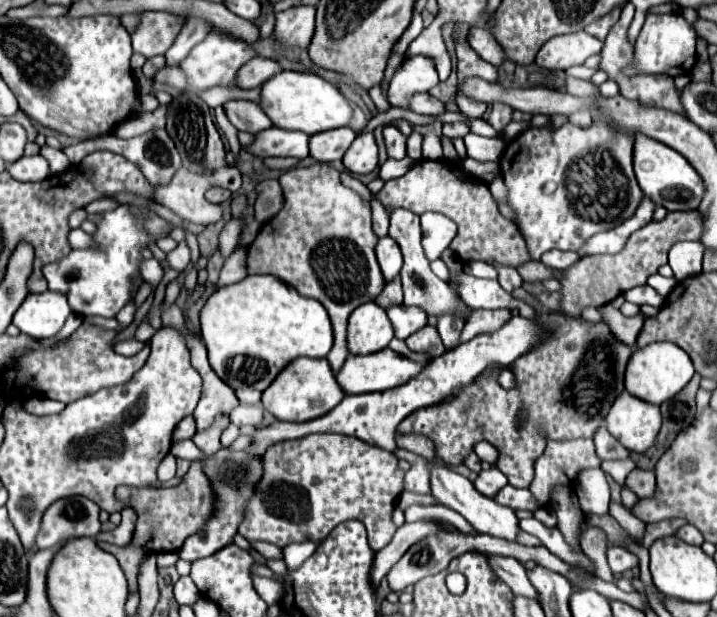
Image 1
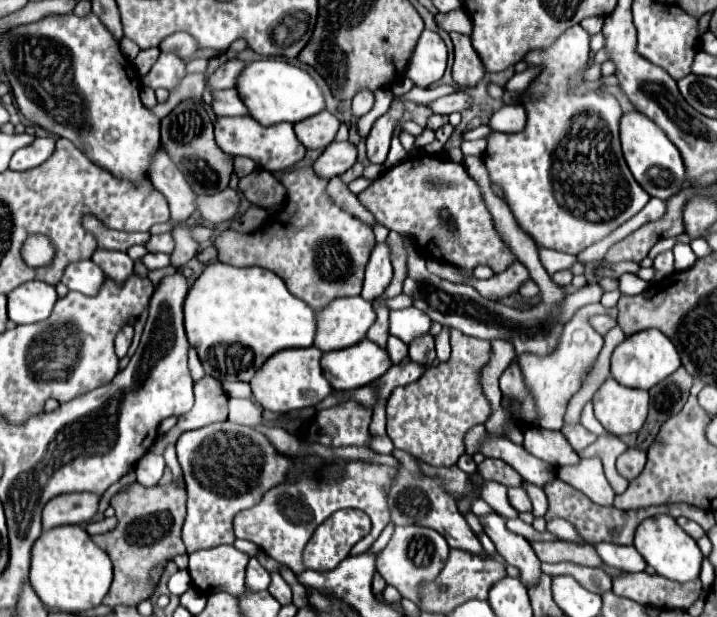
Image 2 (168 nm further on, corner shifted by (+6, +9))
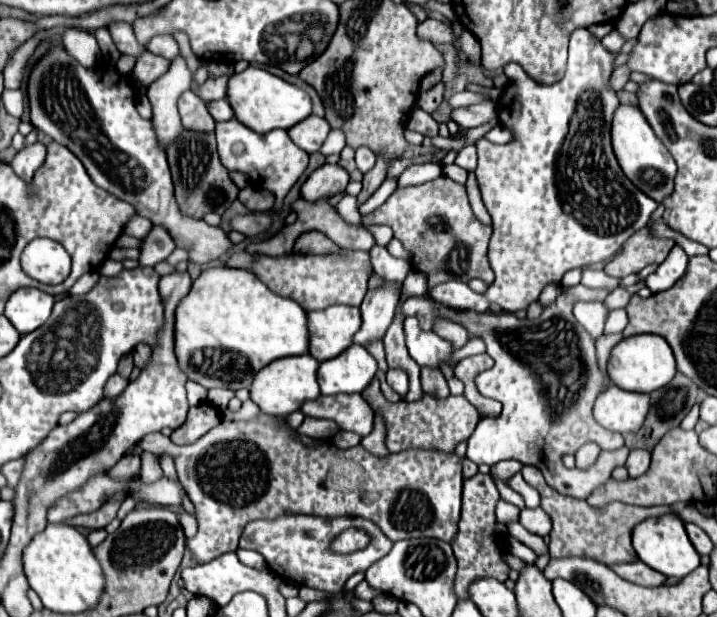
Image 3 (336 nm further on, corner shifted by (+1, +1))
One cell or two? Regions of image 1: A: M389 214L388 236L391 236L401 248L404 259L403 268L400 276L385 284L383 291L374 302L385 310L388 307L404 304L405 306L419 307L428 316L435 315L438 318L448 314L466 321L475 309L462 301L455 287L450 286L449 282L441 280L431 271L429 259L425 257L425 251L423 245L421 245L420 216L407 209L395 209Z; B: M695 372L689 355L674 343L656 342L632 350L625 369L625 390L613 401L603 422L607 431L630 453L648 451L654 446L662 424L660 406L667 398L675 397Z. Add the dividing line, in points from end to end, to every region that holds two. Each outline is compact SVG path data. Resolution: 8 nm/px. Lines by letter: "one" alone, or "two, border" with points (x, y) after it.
A: two, border (400, 276), (399, 281), (404, 303)
B: two, border (625, 390), (642, 398), (659, 406)

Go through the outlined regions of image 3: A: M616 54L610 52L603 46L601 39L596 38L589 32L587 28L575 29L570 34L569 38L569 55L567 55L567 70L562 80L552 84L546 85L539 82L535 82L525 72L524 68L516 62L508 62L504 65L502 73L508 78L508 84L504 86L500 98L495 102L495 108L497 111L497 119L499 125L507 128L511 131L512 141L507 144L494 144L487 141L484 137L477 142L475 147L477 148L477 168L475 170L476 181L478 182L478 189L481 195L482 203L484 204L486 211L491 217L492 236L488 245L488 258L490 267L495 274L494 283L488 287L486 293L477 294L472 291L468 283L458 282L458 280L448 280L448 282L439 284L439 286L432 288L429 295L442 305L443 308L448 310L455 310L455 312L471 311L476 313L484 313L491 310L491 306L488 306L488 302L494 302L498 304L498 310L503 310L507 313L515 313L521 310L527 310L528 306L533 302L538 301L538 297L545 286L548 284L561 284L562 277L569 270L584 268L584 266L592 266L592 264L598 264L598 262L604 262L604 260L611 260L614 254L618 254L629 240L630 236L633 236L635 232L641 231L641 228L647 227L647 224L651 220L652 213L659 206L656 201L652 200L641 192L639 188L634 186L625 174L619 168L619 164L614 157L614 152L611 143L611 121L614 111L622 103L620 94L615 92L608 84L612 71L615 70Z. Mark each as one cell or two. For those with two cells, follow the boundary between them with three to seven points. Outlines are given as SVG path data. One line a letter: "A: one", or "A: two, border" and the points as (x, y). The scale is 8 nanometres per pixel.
A: one

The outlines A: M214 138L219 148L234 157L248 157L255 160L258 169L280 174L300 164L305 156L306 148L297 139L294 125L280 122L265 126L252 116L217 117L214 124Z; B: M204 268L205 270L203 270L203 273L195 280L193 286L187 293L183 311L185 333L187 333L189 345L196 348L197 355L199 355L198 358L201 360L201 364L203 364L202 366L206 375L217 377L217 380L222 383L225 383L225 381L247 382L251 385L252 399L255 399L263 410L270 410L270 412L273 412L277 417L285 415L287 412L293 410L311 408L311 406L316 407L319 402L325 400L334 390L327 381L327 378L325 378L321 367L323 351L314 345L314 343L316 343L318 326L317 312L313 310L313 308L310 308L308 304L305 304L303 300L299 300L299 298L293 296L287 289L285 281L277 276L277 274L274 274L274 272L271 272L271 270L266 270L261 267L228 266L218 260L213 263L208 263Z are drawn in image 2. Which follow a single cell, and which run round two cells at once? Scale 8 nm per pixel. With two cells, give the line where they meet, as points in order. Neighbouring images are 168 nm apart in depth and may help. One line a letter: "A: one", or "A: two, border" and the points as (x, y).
A: one
B: two, border (314, 345), (288, 347), (277, 351), (262, 364), (247, 382)

